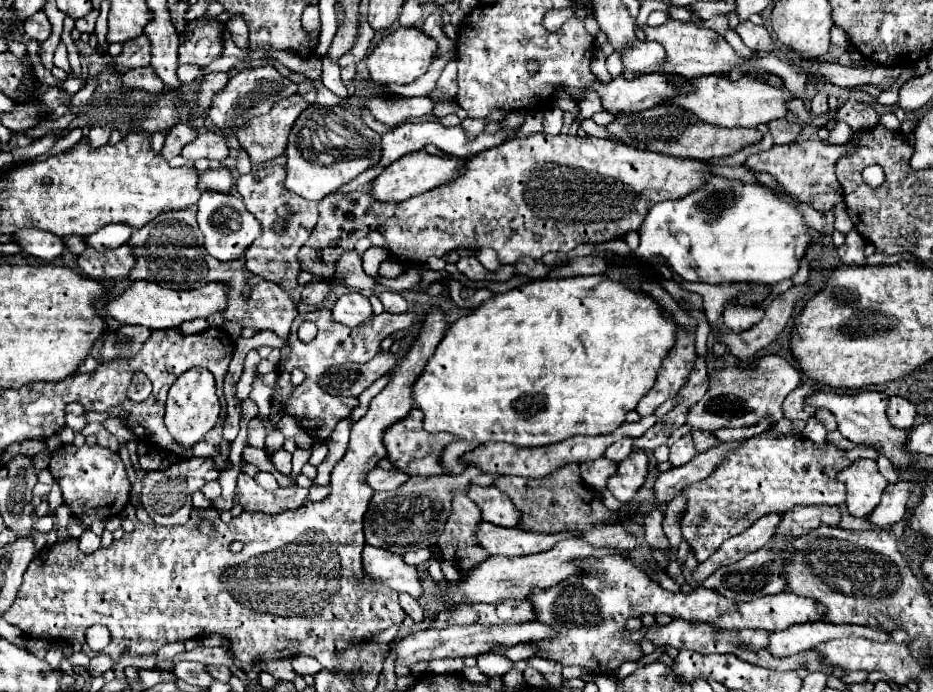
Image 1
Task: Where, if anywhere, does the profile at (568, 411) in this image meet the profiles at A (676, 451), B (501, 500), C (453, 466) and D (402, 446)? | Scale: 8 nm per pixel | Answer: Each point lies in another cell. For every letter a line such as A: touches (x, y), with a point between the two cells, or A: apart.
A: apart
B: apart
C: touches (467, 440)
D: touches (428, 430)

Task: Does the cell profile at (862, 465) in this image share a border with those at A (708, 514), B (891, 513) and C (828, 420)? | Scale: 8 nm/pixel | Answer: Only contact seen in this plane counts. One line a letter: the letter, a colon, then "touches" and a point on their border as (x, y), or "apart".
A: touches (842, 482)
B: touches (880, 499)
C: apart

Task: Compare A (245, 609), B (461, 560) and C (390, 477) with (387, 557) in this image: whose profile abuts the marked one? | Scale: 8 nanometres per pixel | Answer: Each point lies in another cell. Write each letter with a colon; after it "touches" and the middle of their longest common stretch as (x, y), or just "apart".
A: touches (370, 578)
B: apart
C: apart

